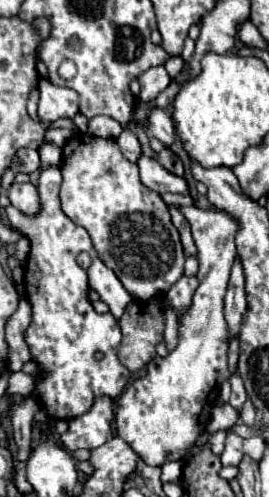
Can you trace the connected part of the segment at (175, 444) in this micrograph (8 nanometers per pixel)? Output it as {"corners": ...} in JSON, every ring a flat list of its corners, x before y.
{"corners":[[182,206,198,248,198,288,190,308,178,318,178,344,168,356,154,356,146,364,146,376,126,386,116,406,116,432,148,464,162,466,168,460,182,460,200,432,206,430,220,384,230,376,228,340,230,330,224,318,224,294,230,268,236,256,234,236,238,224,226,212]]}

